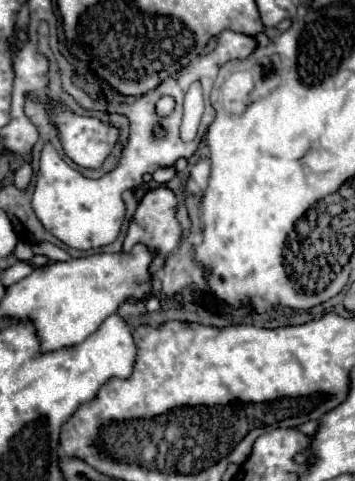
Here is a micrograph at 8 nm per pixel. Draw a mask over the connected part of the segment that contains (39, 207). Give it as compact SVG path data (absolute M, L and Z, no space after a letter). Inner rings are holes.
M223 31L217 37L217 47L211 53L207 53L205 57L199 57L189 67L185 67L179 73L181 77L173 77L173 79L165 81L155 91L151 91L151 93L147 93L143 97L137 97L133 103L119 105L117 109L109 107L111 113L121 113L121 115L125 115L129 119L129 139L127 139L127 143L125 143L125 147L123 147L123 151L119 155L117 167L113 171L109 171L107 175L99 177L99 179L87 179L79 171L69 167L59 157L55 147L47 141L45 147L43 147L43 153L41 153L41 167L39 167L39 173L37 173L37 183L35 183L35 193L33 193L33 211L35 211L37 219L41 221L41 225L51 235L55 235L59 241L63 241L65 245L69 245L73 249L89 251L89 249L99 249L99 247L105 247L105 245L113 243L117 239L119 231L121 231L121 223L123 223L123 217L125 217L125 201L121 197L123 191L141 185L141 177L145 173L153 173L159 167L175 165L175 161L179 157L185 157L185 159L191 157L197 151L199 143L201 143L201 137L203 137L203 133L207 129L207 123L213 119L213 109L211 109L211 105L207 105L207 111L205 111L205 117L203 117L201 131L199 131L197 139L193 139L189 143L181 141L181 137L179 137L181 103L183 103L183 97L185 97L189 85L199 79L199 83L205 89L205 95L209 95L211 87L215 83L215 77L219 73L219 67L223 63L227 63L227 59L221 59L221 57L227 57L227 53L229 55L231 53L233 55L247 55L255 47L257 47L257 41L253 37L233 33L233 31ZM163 95L175 97L175 109L173 109L173 113L169 117L161 117L157 113L157 109L155 109L155 103ZM155 123L161 123L163 127L167 127L167 137L155 139L151 135L151 129L153 129Z

